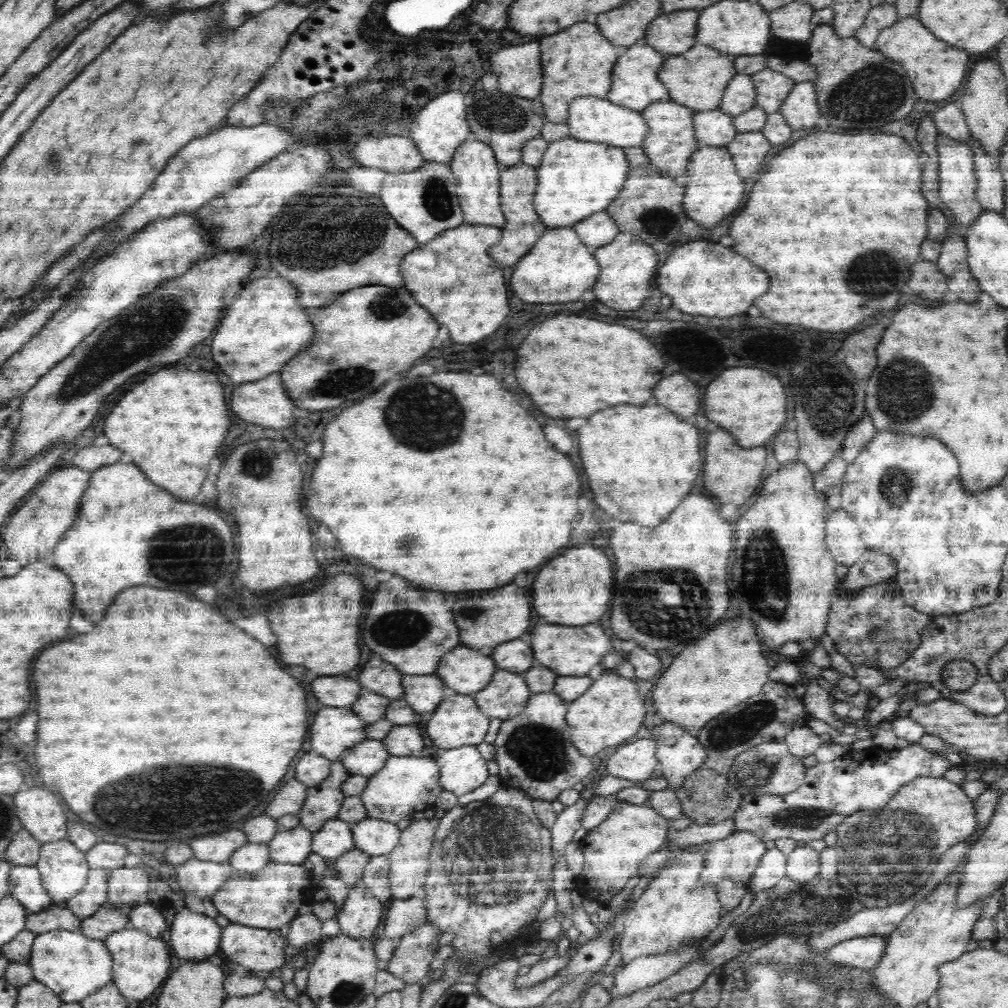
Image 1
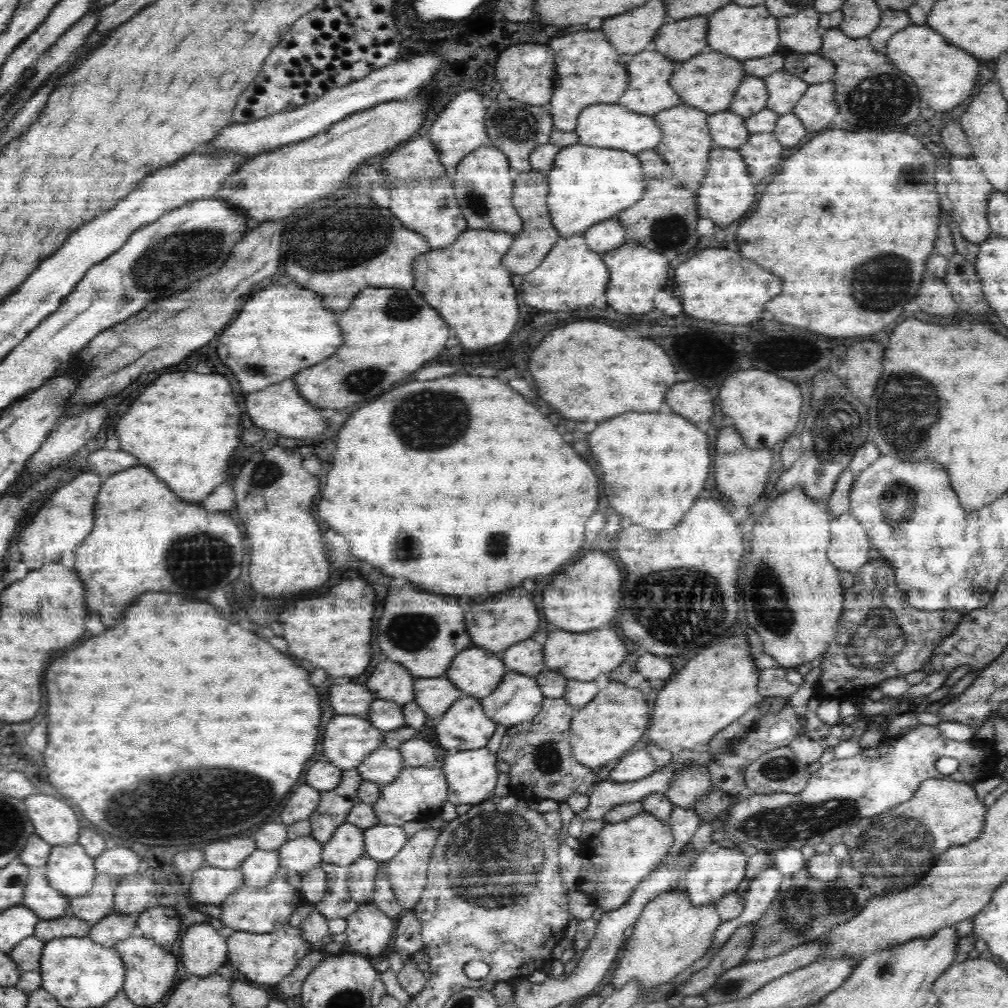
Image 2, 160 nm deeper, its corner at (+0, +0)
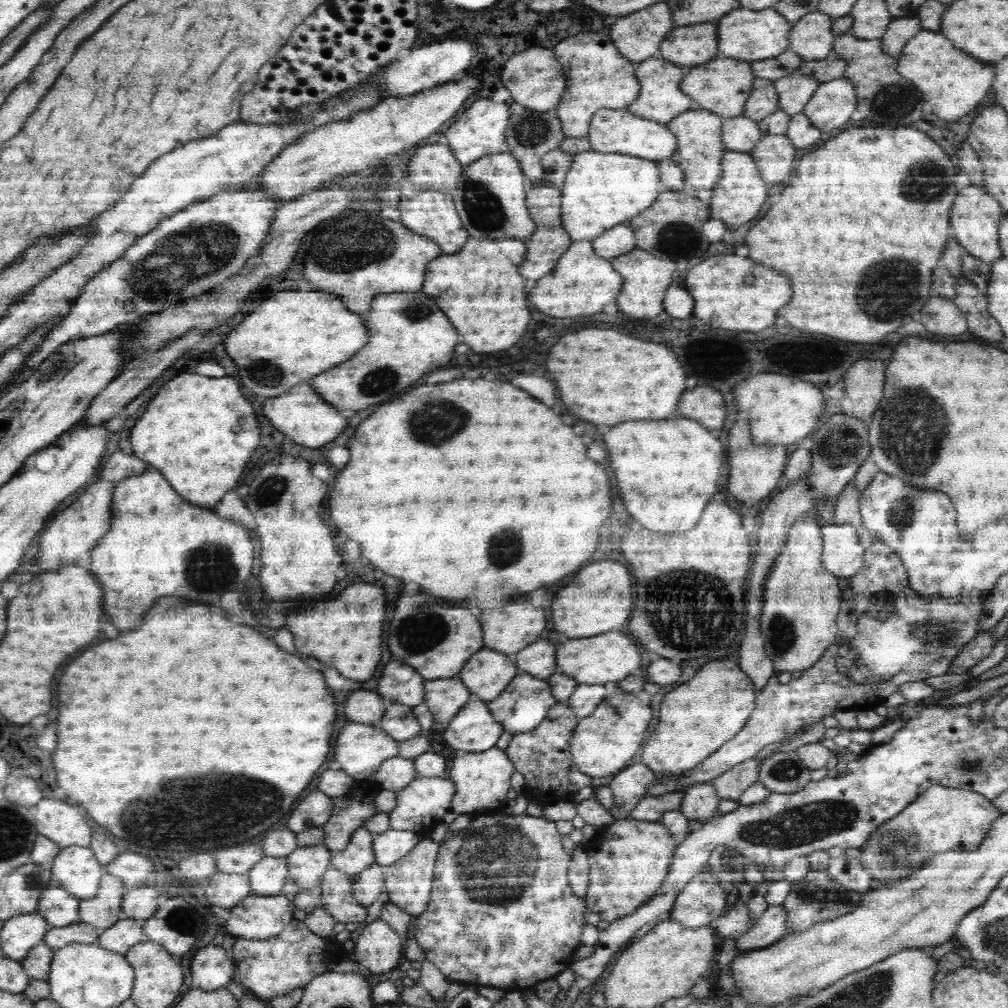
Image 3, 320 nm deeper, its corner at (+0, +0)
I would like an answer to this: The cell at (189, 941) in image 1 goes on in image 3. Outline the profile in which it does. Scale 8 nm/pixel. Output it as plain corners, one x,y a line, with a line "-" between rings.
208,946
200,950
191,960
191,986
202,990
226,988
230,979
235,979
233,960
226,958
224,948

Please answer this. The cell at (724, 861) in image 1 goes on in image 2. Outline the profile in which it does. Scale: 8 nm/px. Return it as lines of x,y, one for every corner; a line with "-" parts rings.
722,848
714,853
704,851
685,873
688,898
695,906
706,906
709,903
717,903
728,892
736,891
744,880
748,860
748,856
738,848

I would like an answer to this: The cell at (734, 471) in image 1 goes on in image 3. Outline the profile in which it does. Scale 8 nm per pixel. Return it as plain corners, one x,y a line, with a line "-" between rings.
736,422
728,434
730,480
727,481
727,484
730,494
746,506
750,506
750,500
760,502
768,494
772,494
772,490
778,486
778,482
785,472
790,450
791,448
784,445
762,446
754,444
748,422

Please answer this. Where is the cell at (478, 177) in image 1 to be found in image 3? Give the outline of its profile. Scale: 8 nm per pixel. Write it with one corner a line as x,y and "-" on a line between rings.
511,152
488,154
464,166
456,189
449,195
454,199
456,210
470,237
527,240
536,232
536,223
525,204
528,185
528,178

